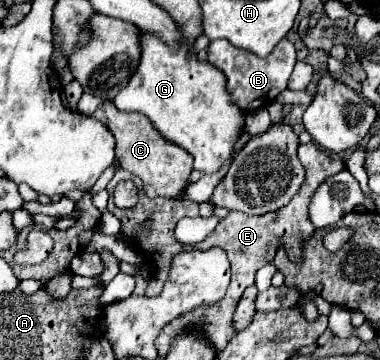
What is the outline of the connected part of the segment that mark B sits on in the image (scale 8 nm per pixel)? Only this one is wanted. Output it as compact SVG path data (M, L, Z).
M285 38L275 46L275 50L267 58L259 58L249 50L231 46L229 40L213 40L207 48L207 62L215 68L221 68L221 72L227 76L227 90L231 98L239 108L249 112L259 108L261 104L265 106L273 102L287 88L289 76L295 66L295 46Z

